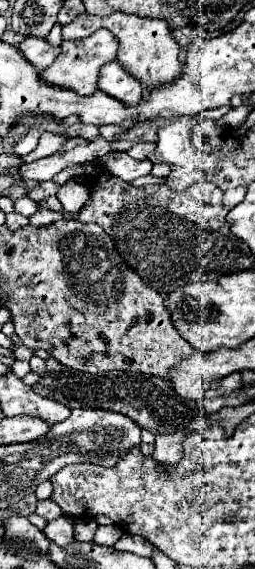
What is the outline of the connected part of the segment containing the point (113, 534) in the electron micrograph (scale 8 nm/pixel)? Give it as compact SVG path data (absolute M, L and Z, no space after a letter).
M106 525L106 527L98 527L96 531L96 537L94 537L94 543L98 545L114 545L122 535L122 529L118 525Z

